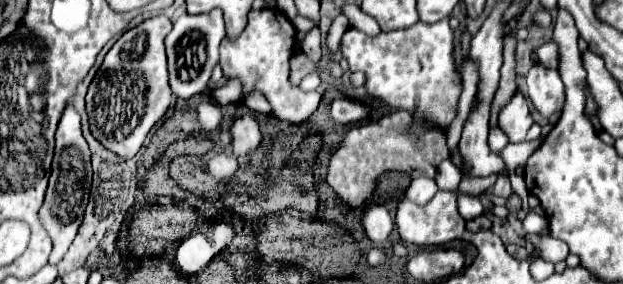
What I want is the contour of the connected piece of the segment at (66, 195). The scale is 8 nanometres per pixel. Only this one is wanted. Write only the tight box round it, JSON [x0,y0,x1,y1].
[43,103,91,265]

